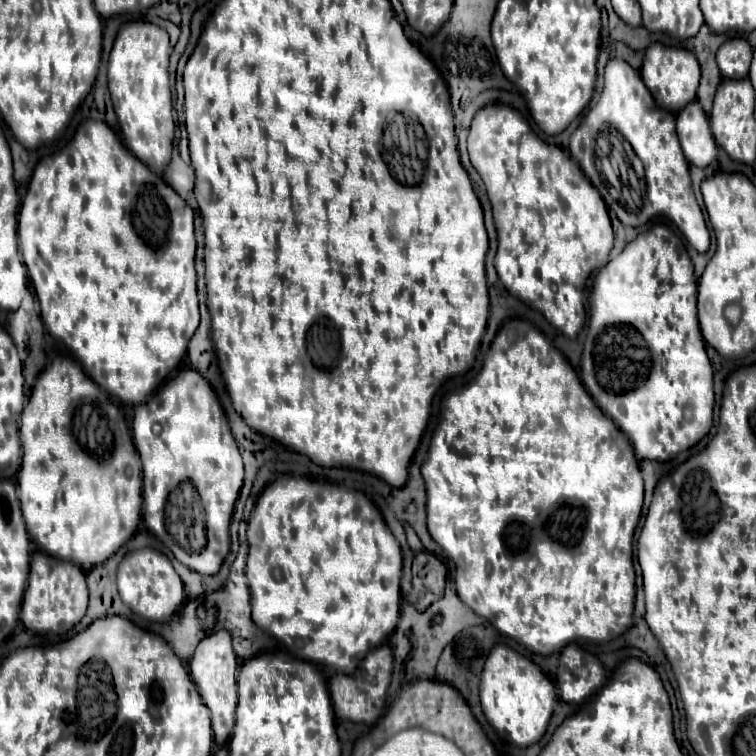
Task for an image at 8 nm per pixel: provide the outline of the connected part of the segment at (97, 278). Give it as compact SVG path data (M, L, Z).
M87 120L81 124L73 139L68 143L65 152L45 156L33 170L25 200L19 210L19 248L25 260L29 278L33 284L35 300L41 306L41 318L47 330L63 340L81 360L83 370L111 396L117 396L125 404L141 404L147 400L151 390L169 378L171 374L181 371L181 361L186 359L187 344L193 332L199 326L199 302L195 286L195 234L193 234L193 210L191 206L155 172L147 170L139 158L131 154L119 140L119 136L105 124L97 120Z

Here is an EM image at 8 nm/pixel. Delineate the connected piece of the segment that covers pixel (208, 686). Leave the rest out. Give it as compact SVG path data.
M219 630L207 638L203 638L197 644L197 650L189 662L191 678L203 698L203 704L211 710L211 726L213 726L213 738L217 746L225 746L231 738L233 726L235 726L235 706L237 706L237 656L231 648L231 636L227 630Z

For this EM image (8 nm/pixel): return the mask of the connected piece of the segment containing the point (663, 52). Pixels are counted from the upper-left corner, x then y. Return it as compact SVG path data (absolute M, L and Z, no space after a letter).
M653 42L645 50L641 78L643 78L645 86L651 90L653 98L657 100L659 106L663 106L671 112L679 112L679 110L683 110L683 106L687 106L689 102L695 100L699 78L701 78L701 68L691 50L669 48L669 46L663 46L661 42Z

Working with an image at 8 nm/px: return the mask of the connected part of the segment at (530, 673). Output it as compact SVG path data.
M505 644L493 646L481 674L479 684L481 706L489 724L499 732L511 738L517 746L529 746L541 740L547 730L553 704L555 704L555 686L541 672L541 668L529 658L521 656Z

